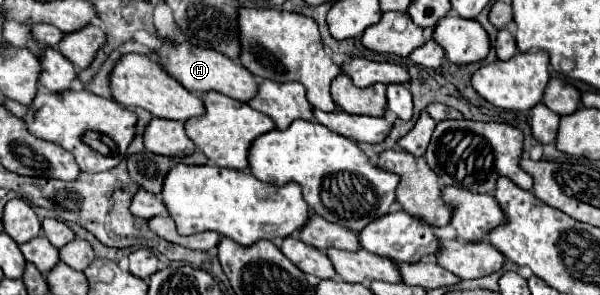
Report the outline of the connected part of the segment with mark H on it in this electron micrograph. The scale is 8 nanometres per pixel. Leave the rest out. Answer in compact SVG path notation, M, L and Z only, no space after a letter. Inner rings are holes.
M183 42L183 44L167 44L167 46L163 46L157 52L157 56L163 60L163 68L171 76L177 76L177 80L189 92L207 94L207 92L215 90L215 92L225 94L225 96L229 96L233 100L239 100L239 102L249 102L259 92L257 78L247 68L243 68L241 62L231 60L231 58L227 58L223 54L215 54L215 52L205 50L205 48L193 48L191 44Z

